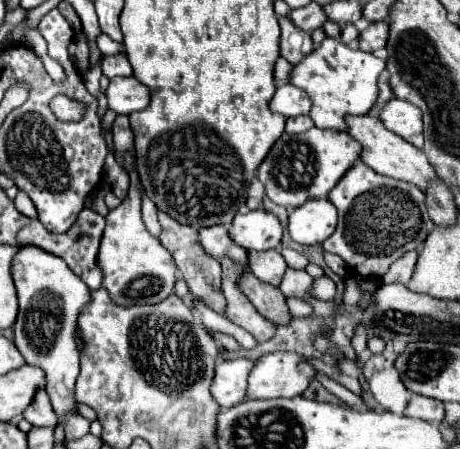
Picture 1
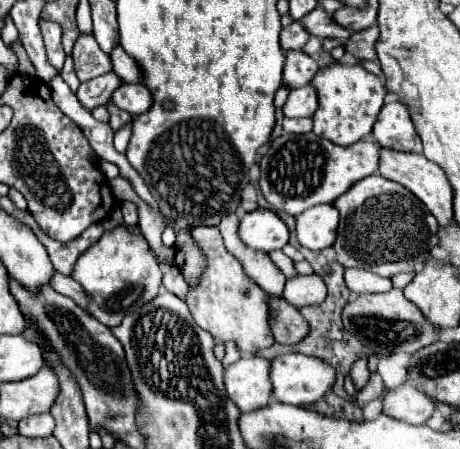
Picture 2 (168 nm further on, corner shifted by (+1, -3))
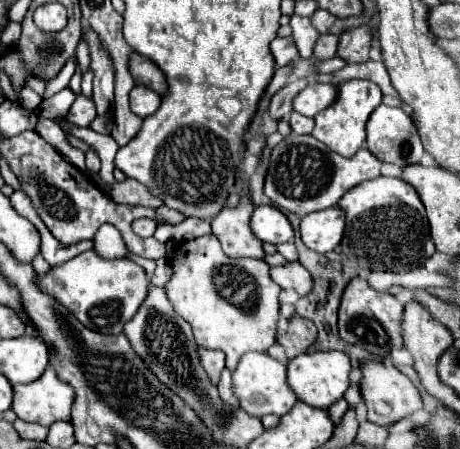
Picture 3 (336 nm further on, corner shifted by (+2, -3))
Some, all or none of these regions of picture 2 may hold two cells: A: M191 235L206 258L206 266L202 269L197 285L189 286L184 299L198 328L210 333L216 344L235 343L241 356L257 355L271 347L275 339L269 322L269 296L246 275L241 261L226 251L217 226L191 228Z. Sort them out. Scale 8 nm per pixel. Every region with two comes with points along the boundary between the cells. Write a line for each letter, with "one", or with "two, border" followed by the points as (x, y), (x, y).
A: one

